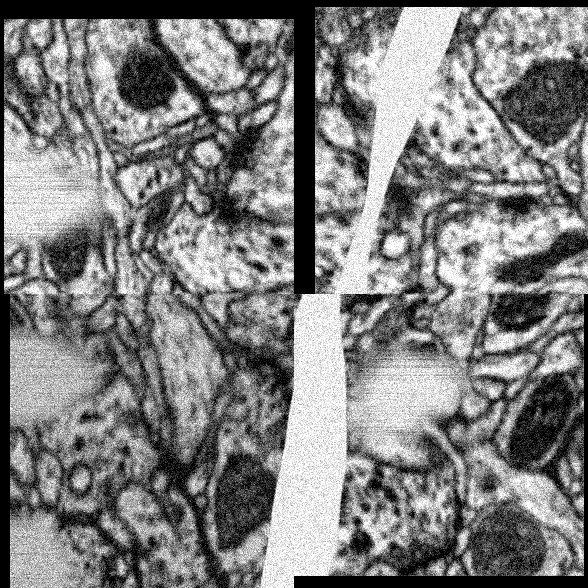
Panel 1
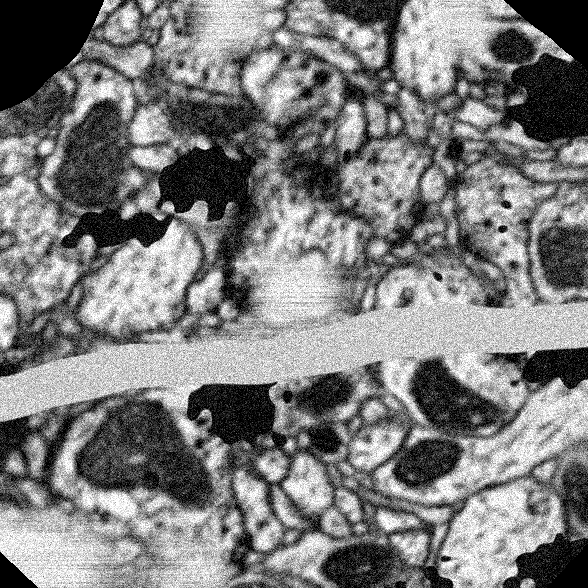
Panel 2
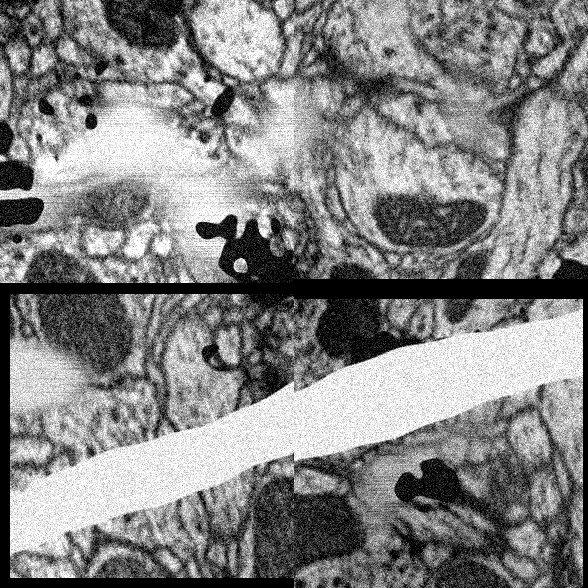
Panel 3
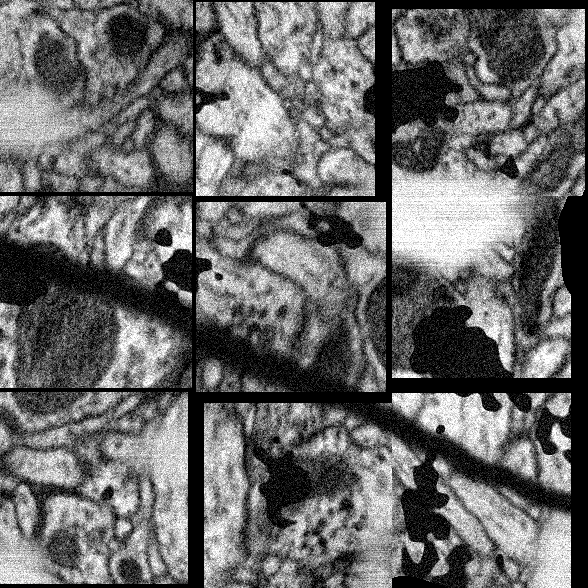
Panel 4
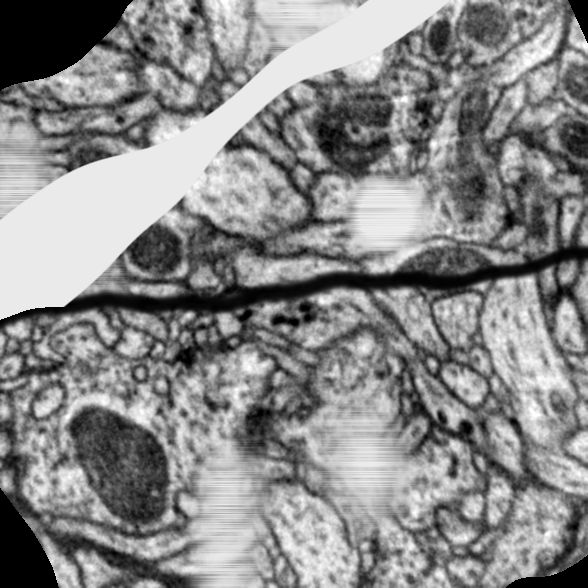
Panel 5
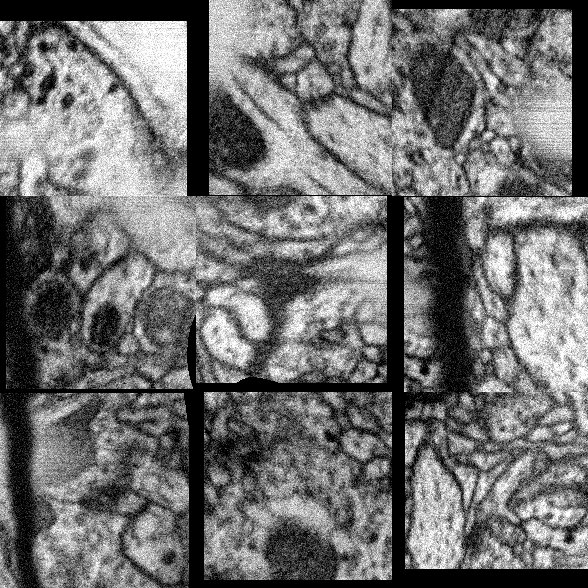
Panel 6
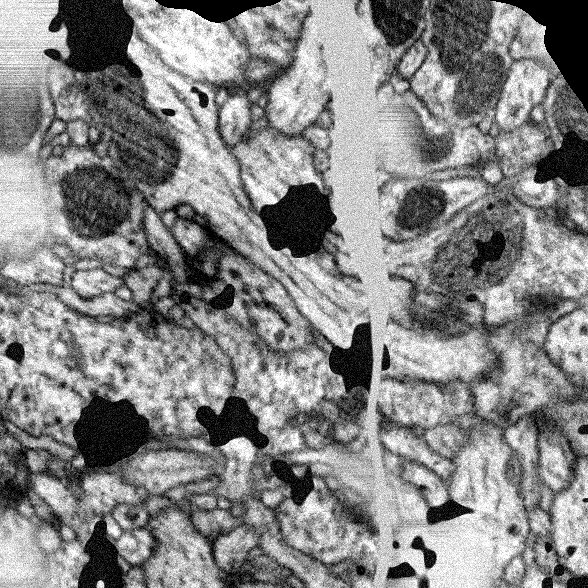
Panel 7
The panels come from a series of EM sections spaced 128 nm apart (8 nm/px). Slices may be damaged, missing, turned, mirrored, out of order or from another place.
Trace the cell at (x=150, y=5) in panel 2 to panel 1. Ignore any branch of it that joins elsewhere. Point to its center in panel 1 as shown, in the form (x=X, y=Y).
(x=31, y=245)

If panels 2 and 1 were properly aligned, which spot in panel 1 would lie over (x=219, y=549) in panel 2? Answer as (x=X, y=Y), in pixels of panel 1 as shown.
(x=440, y=524)

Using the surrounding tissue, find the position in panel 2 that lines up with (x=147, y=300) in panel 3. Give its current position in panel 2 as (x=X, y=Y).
(x=147, y=196)

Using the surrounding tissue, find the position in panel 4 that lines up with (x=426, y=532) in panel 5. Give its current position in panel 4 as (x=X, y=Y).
(x=328, y=547)

